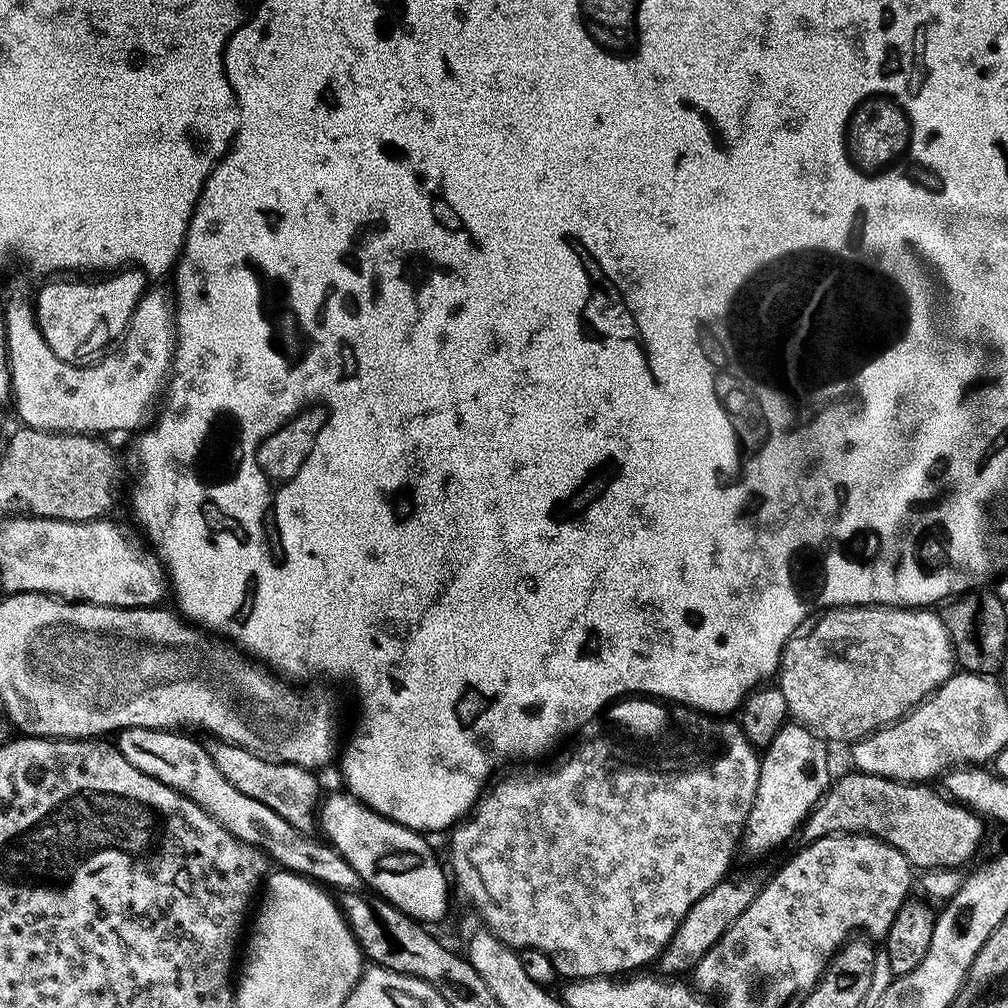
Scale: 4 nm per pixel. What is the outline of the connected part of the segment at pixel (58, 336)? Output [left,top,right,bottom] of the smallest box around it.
[34,268,148,367]

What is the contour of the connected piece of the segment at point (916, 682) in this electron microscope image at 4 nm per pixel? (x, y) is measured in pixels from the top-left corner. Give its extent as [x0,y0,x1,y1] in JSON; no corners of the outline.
[778,604,957,742]

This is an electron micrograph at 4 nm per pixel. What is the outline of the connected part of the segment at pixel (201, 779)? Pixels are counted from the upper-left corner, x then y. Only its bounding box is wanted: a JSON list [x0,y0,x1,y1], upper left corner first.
[116,729,364,892]

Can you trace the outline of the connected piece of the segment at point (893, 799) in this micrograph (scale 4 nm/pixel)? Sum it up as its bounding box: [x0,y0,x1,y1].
[804,770,985,870]

